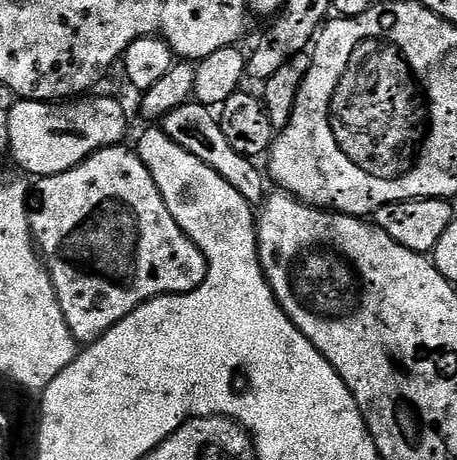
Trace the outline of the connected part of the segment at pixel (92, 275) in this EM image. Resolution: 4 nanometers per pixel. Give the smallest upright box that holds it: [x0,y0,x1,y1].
[28,145,206,344]

